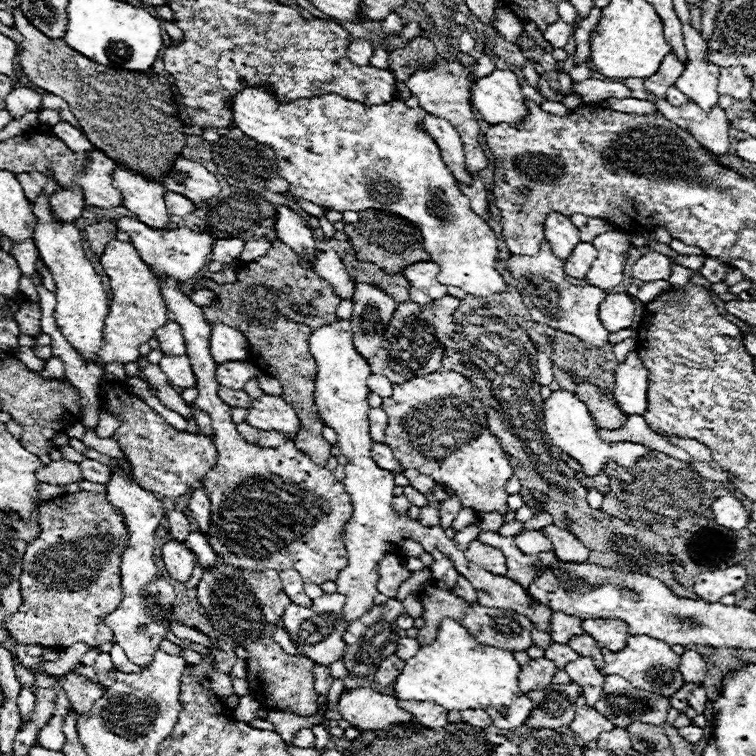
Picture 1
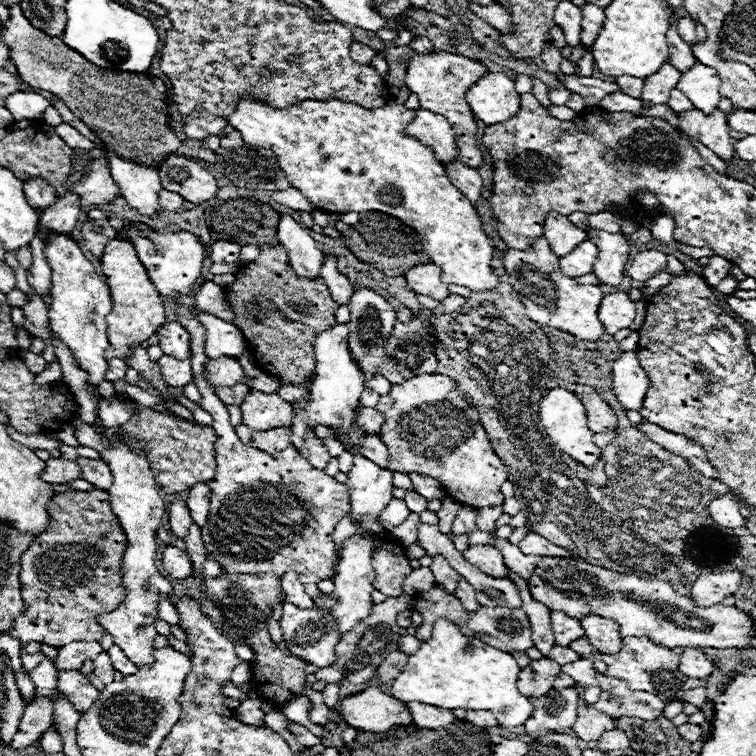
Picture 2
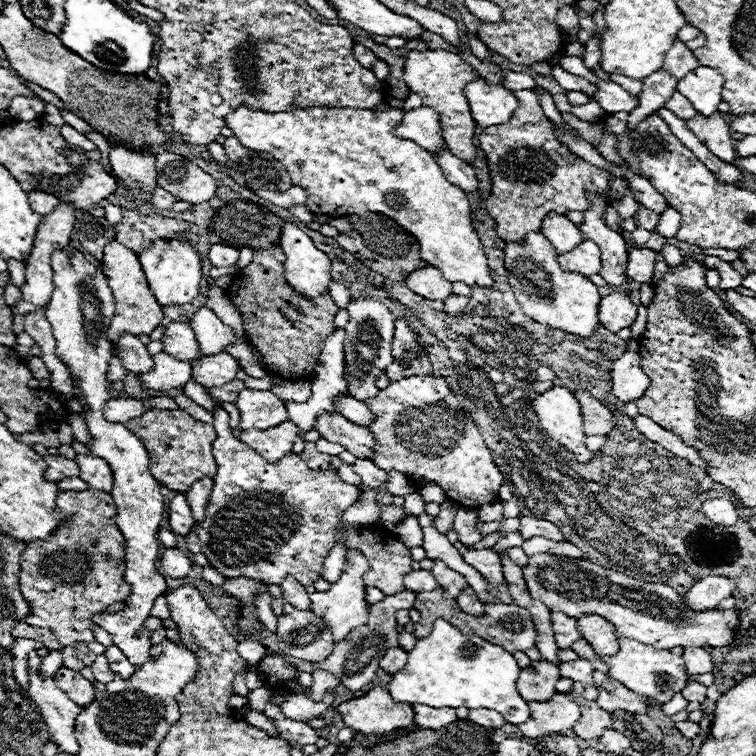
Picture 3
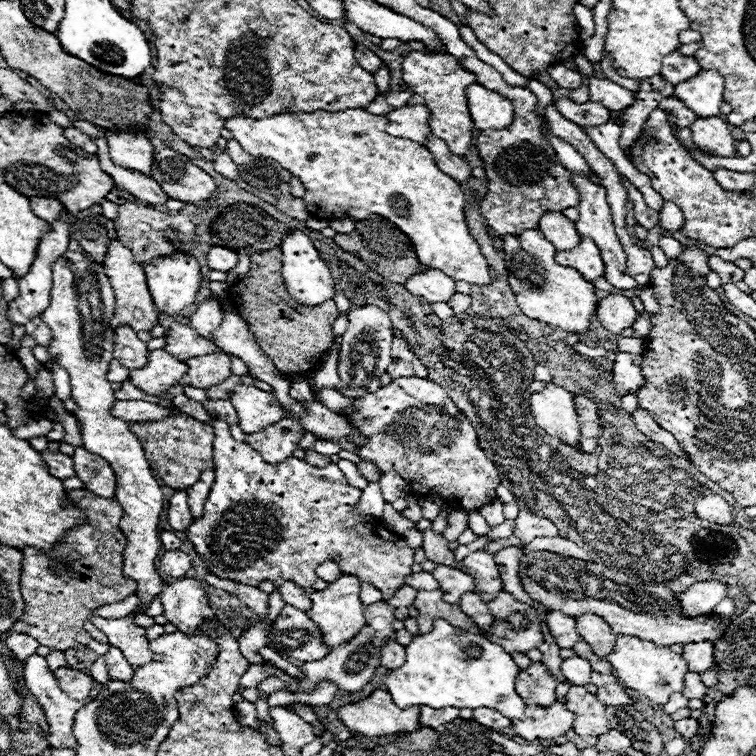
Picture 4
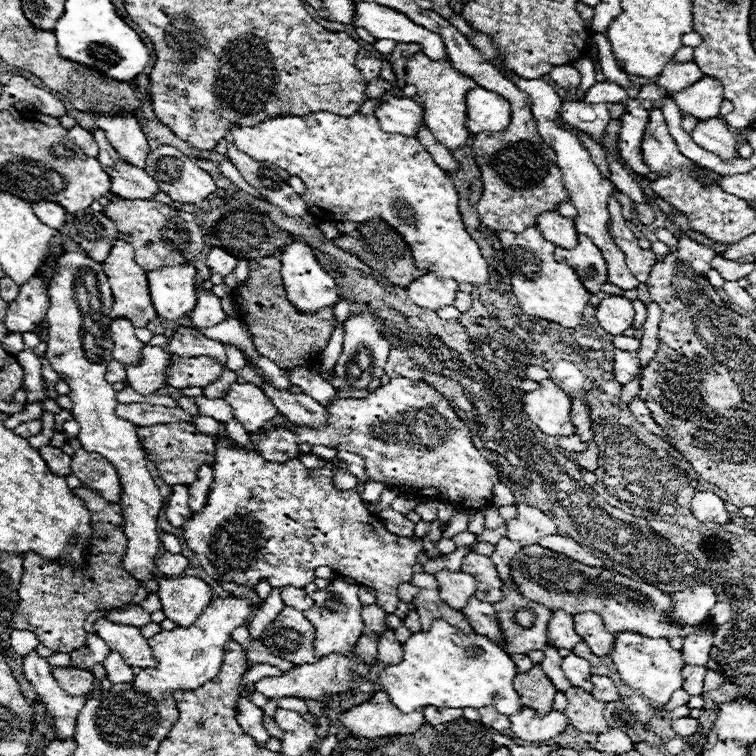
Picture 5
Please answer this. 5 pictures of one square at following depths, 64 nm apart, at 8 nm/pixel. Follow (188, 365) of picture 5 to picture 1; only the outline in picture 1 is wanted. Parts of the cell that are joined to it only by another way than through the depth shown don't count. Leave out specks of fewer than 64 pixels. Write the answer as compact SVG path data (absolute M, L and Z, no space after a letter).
M238 362L216 364L216 380L220 382L220 386L228 388L244 388L244 384L250 378L256 378L258 374L260 370L250 364L238 364Z

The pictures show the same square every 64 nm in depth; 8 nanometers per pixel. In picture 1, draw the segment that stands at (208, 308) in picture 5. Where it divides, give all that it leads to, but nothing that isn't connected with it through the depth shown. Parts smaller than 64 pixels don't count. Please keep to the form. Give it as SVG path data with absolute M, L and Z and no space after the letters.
M210 324L210 354L216 362L230 362L230 360L246 360L250 344L236 328L226 324Z

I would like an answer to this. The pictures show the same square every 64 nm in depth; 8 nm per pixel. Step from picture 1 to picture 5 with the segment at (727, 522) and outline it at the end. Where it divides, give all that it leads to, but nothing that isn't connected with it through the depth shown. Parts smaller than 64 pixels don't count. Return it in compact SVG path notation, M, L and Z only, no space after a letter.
M696 492L692 498L692 516L700 522L726 524L728 512L724 508L724 500L712 492Z

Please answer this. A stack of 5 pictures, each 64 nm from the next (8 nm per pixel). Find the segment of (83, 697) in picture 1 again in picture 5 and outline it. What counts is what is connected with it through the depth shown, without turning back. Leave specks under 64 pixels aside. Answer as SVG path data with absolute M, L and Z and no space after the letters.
M52 668L52 676L58 680L58 686L70 696L86 696L94 688L94 674L84 668Z

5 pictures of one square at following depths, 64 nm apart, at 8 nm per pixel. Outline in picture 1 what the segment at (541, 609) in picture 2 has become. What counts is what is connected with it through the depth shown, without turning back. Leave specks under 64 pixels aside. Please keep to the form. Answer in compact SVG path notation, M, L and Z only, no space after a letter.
M536 624L532 626L532 640L534 640L534 644L536 644L538 648L542 648L542 650L548 650L548 648L552 646L552 636L550 636L548 632L538 630Z

